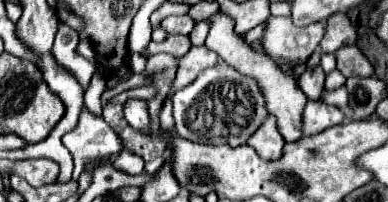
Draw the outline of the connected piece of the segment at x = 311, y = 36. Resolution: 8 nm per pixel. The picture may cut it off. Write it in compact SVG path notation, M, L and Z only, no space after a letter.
M270 16L266 20L260 42L268 56L286 60L290 62L290 66L298 66L304 64L310 58L310 54L316 50L318 42L322 40L322 30L324 22L298 28L290 22L290 18Z

